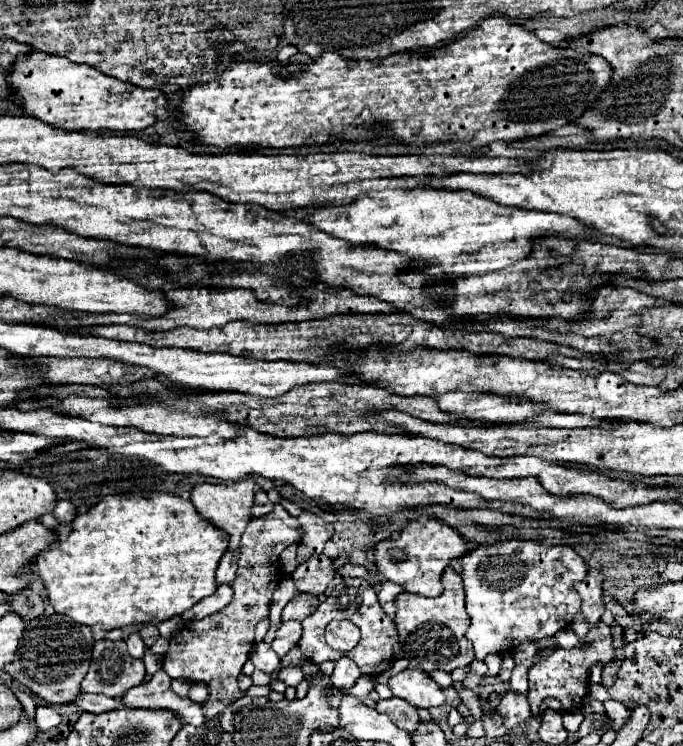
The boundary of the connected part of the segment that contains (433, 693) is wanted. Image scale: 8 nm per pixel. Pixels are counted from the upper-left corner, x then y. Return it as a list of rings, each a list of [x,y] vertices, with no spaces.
[[[404,670],[388,682],[394,696],[410,702],[416,708],[434,708],[444,704],[442,688],[420,670]]]

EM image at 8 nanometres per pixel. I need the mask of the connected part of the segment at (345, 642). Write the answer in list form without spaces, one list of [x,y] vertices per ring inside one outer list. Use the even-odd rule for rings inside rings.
[[[332,620],[326,626],[326,642],[342,652],[350,652],[360,640],[360,628],[348,620]]]

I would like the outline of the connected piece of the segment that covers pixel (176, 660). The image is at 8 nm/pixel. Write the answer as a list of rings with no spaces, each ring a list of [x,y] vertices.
[[[276,504],[270,514],[262,518],[252,518],[240,544],[238,572],[232,580],[232,602],[202,620],[186,624],[172,638],[170,650],[164,656],[164,672],[170,678],[184,678],[188,682],[202,682],[208,686],[210,696],[202,704],[206,718],[216,718],[226,706],[244,696],[244,692],[238,688],[236,678],[250,656],[256,624],[270,612],[272,592],[280,582],[278,556],[286,546],[298,542],[300,536],[302,532],[298,520],[290,516],[280,504]]]

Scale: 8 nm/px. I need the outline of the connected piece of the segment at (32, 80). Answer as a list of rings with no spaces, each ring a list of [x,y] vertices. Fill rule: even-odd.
[[[30,50],[28,56],[20,56],[20,60],[16,60],[16,68],[12,68],[12,76],[8,76],[8,84],[16,88],[16,96],[12,96],[12,100],[24,110],[26,116],[36,116],[46,124],[72,132],[144,130],[156,122],[156,108],[164,108],[168,104],[160,90],[130,86],[102,74],[92,66],[74,64],[66,58],[50,56],[38,50]],[[126,90],[132,90],[128,100],[122,96]]]

